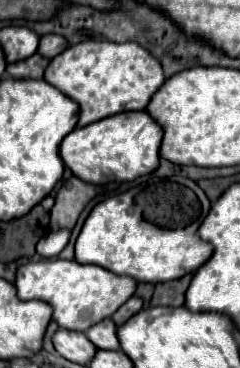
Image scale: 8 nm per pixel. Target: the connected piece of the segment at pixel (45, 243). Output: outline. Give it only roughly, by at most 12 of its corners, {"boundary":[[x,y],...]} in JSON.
{"boundary":[[67,229],[51,231],[37,243],[41,257],[57,257],[69,241]]}

